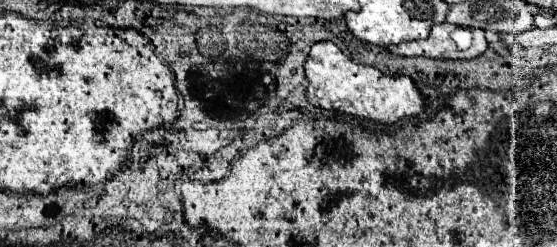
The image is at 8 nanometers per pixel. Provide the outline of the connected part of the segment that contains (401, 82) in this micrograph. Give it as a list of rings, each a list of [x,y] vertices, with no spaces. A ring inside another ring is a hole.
[[[316,42],[304,64],[308,80],[306,98],[312,106],[324,110],[340,110],[344,114],[370,120],[382,126],[392,126],[404,116],[424,112],[424,96],[408,76],[388,76],[380,70],[352,62],[334,42]]]

